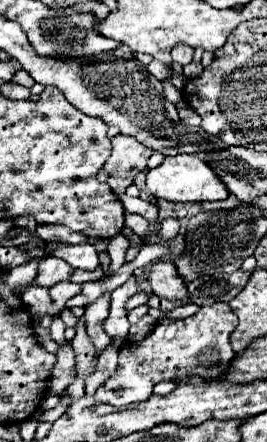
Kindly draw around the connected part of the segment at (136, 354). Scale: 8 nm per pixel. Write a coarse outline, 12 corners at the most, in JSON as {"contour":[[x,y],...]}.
{"contour":[[228,304],[162,318],[120,350],[94,398],[146,400],[186,374],[218,378],[236,356]]}

